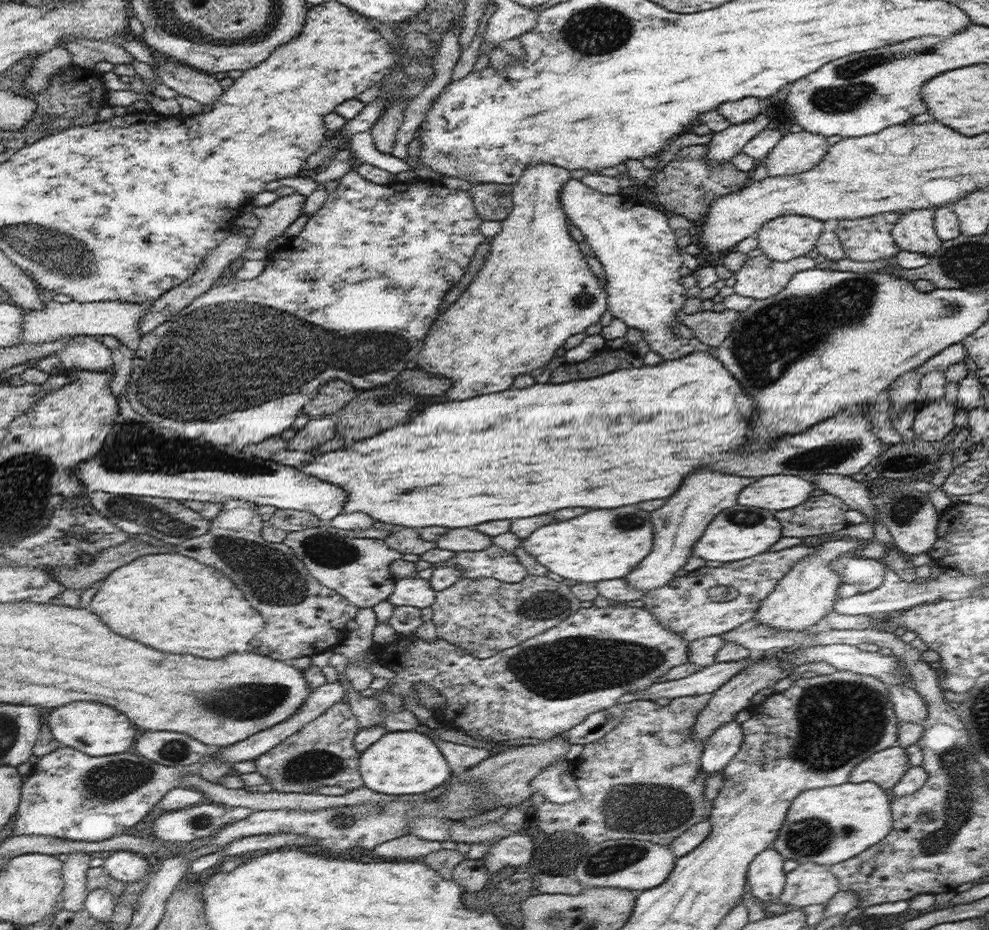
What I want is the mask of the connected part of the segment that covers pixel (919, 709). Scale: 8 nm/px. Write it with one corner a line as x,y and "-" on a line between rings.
888,684
892,706
899,722
920,722
927,717
925,699
908,684

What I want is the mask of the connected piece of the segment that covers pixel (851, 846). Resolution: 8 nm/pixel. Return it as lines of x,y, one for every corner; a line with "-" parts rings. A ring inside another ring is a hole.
848,781
842,786
826,786
801,792
790,805
784,824
779,830
772,848
779,852
785,860
793,860
800,864
816,863
824,867
845,862
849,858
864,852
869,846
879,843
892,830
891,797
875,782
866,781
852,784

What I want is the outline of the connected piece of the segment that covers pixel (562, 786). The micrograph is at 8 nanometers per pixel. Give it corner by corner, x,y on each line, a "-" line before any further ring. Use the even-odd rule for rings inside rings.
562,757
548,764
531,780
531,787
548,802
574,802
581,794
576,786
576,779
571,775
569,763

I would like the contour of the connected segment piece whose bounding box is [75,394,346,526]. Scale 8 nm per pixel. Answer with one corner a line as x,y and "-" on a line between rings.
127,395
118,401
119,412
112,431
108,433
102,450
88,462
76,466
75,476
81,480
85,490
101,490
112,494
130,494
136,496
155,496
156,498
173,498
179,500
200,500
224,504
233,498
262,505
275,506
278,509
307,510
316,514
321,526
326,526
342,513
346,492
330,482
322,482
310,473
293,466
282,466
271,460
257,460
246,455
238,446
214,446
202,440
182,438
169,428
164,428
142,417
130,407

